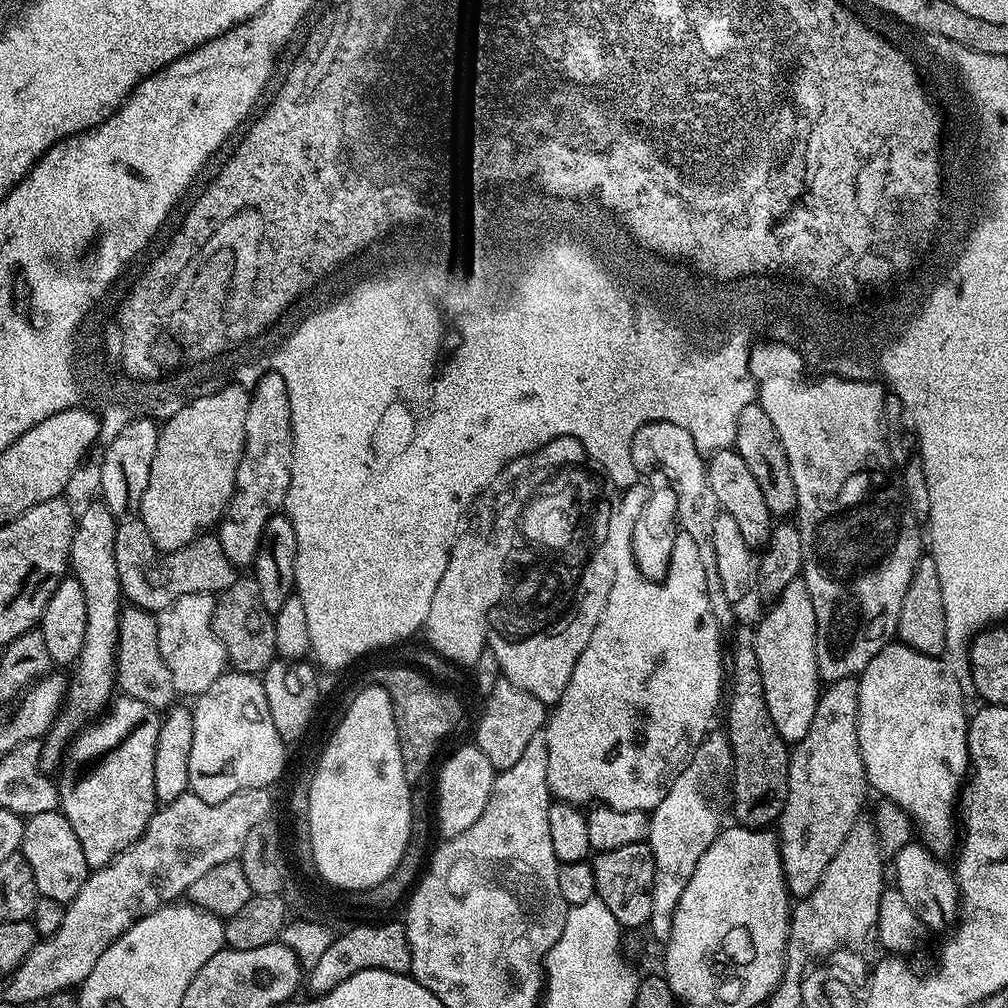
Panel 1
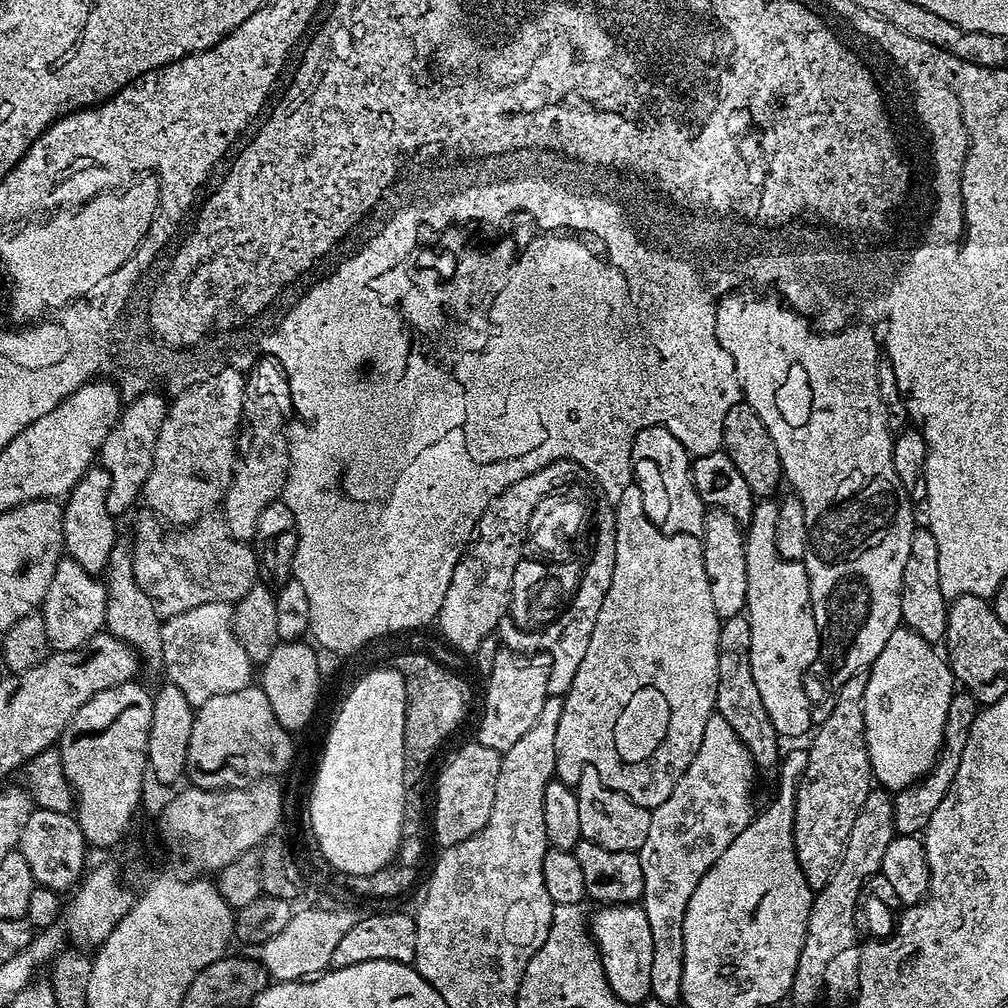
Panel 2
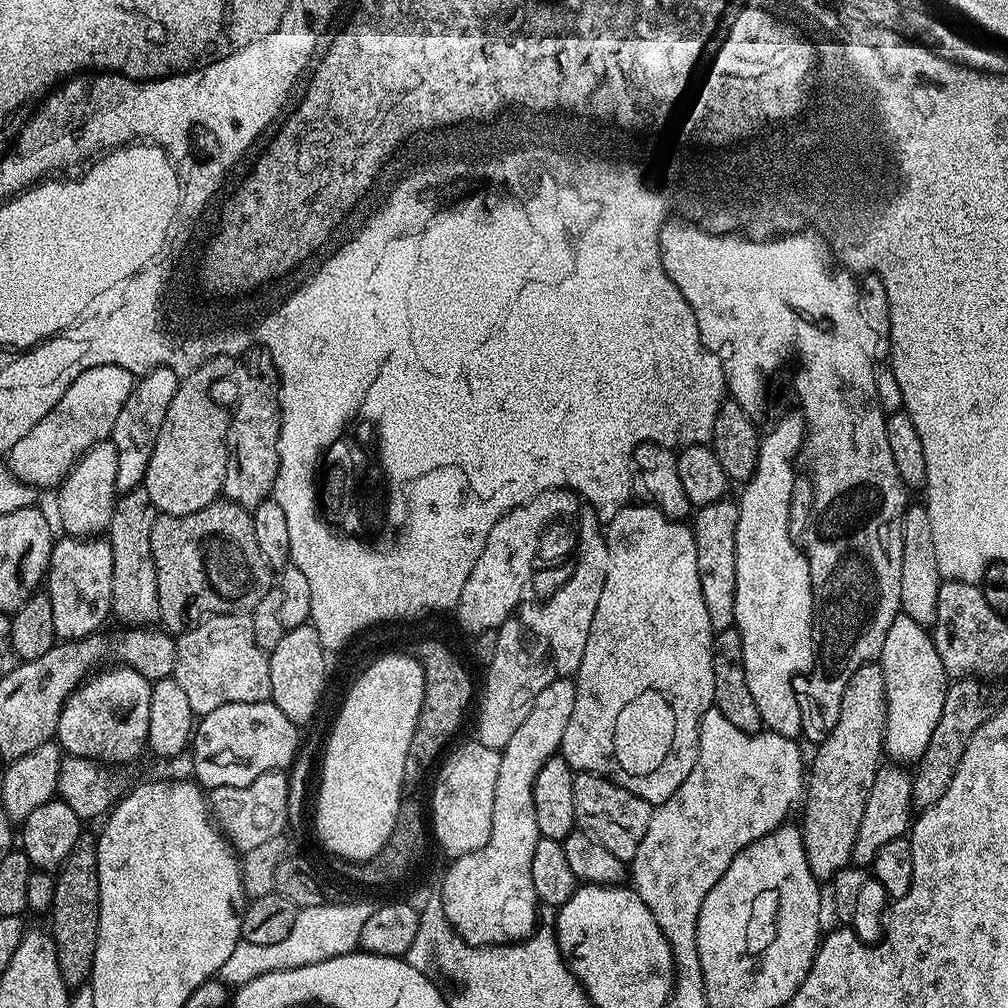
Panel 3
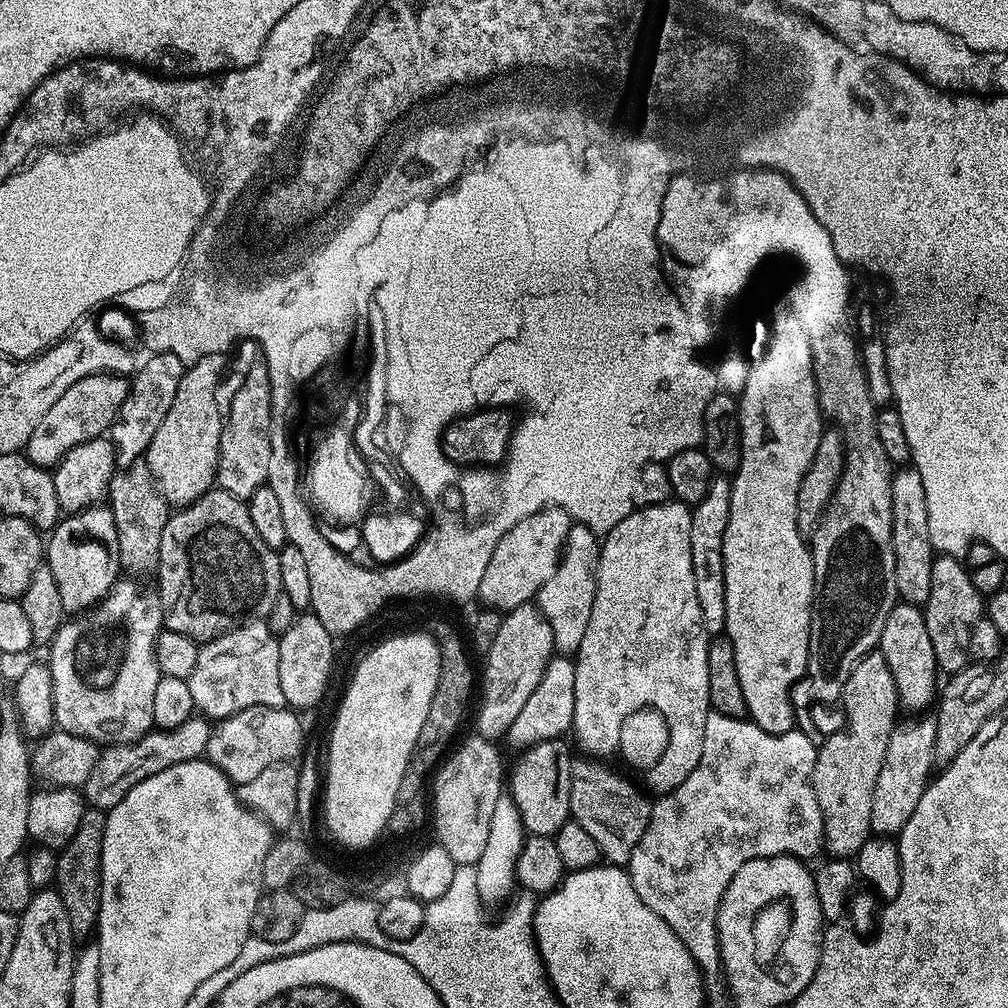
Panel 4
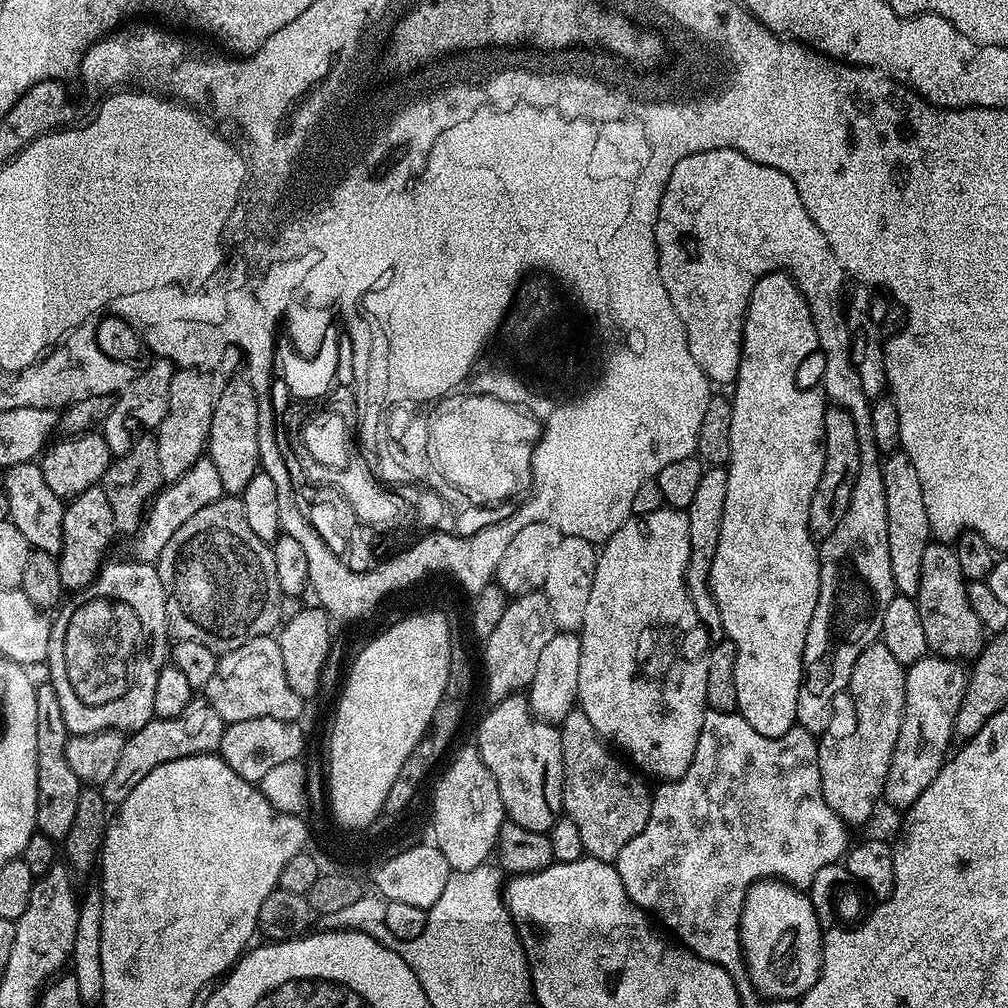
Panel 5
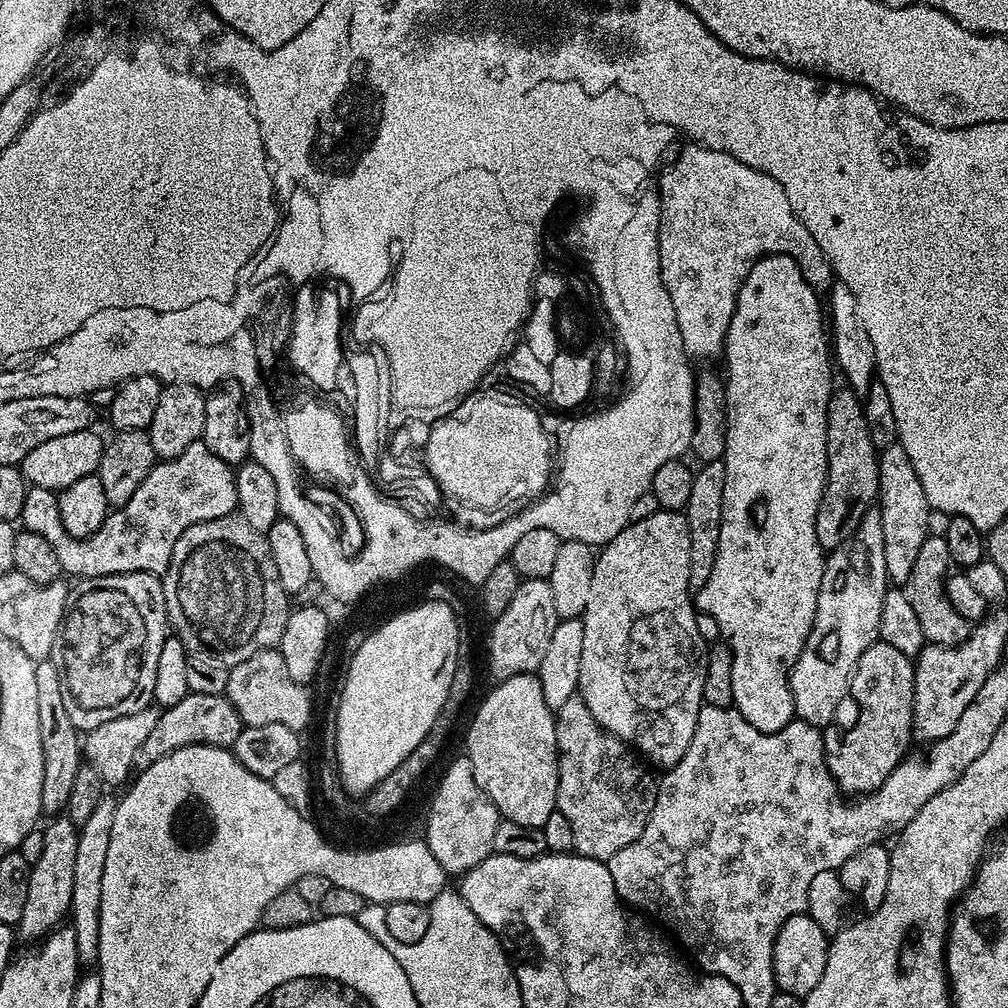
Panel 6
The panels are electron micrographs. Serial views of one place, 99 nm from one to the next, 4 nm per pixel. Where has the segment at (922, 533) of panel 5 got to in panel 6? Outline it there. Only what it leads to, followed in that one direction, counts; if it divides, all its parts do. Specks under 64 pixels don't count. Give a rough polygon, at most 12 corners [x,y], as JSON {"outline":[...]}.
{"outline":[[900,443],[879,449],[882,555],[893,585],[930,535],[928,499]]}

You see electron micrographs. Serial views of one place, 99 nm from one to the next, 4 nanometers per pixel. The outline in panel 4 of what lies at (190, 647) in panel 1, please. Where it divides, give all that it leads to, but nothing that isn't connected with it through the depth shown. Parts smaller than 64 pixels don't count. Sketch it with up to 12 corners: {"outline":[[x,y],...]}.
{"outline":[[245,622],[198,647],[187,678],[214,722],[285,705],[277,633]]}

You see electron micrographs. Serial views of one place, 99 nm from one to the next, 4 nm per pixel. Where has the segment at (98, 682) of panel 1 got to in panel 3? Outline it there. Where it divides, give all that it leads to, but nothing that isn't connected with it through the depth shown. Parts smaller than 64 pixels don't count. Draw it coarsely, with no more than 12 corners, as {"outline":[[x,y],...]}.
{"outline":[[98,442],[58,486],[67,535],[107,533],[118,450]]}

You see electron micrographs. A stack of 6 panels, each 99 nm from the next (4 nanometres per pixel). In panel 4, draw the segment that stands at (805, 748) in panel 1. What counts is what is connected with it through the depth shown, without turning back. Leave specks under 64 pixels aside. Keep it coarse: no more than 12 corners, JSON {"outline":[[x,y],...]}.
{"outline":[[873,650],[844,687],[844,729],[819,745],[812,785],[824,848],[852,858],[900,695]]}

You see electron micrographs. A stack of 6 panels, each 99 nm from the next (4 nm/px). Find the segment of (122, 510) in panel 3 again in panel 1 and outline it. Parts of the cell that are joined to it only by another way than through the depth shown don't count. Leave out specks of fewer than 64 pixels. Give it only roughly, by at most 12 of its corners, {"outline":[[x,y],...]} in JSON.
{"outline":[[120,613],[115,683],[157,710],[178,693],[158,650],[156,616]]}

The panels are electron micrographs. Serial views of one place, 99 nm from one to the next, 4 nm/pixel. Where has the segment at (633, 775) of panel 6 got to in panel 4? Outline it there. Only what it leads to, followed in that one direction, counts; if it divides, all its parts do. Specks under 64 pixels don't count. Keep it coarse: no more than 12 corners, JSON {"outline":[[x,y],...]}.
{"outline":[[599,758],[573,759],[571,819],[627,865],[652,804]]}

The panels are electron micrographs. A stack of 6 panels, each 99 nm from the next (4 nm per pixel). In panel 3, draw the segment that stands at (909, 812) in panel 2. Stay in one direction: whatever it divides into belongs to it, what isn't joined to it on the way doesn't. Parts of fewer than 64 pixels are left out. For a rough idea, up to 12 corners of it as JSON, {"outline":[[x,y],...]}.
{"outline":[[980,678],[949,683],[930,734],[936,760],[914,768],[913,809],[946,794],[970,738],[1000,692]]}

